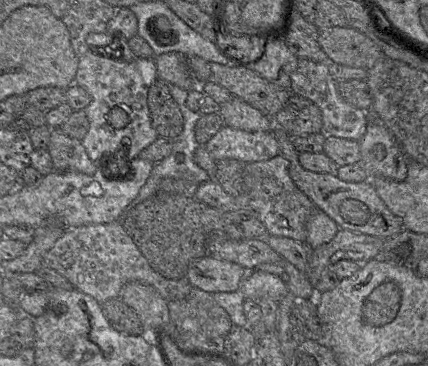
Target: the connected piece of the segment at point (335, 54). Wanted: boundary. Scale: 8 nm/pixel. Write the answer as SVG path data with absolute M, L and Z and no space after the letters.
M350 26L319 29L318 42L330 61L353 68L371 68L383 56L376 44Z

